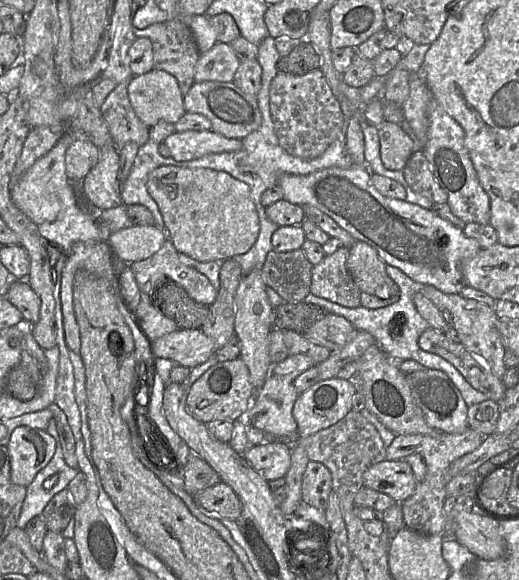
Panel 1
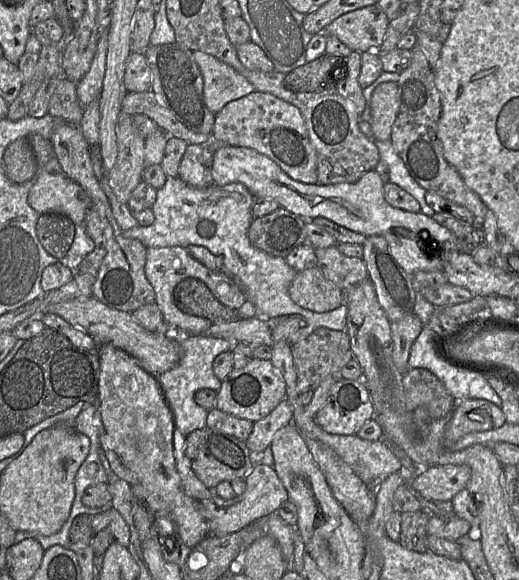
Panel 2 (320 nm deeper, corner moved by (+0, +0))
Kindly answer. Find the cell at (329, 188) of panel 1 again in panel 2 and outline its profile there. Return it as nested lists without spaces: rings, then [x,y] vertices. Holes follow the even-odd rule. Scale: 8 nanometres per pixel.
[[[225,144],[213,153],[211,172],[214,184],[241,183],[255,198],[272,199],[305,220],[323,217],[366,237],[384,237],[398,264],[413,275],[418,271],[444,270],[441,254],[458,251],[454,233],[432,217],[421,212],[404,211],[387,203],[383,194],[385,183],[375,170],[366,172],[354,183],[306,184],[290,178],[273,160],[253,149]]]

